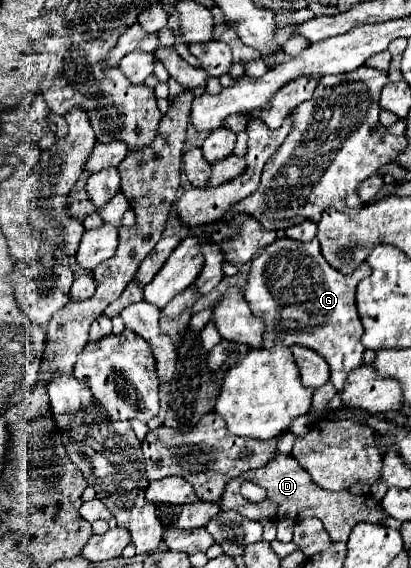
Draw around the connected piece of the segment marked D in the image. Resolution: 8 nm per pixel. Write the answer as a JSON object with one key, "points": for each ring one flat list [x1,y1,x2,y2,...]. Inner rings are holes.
{"points":[[277,454,273,462,269,462,267,466,259,468,259,470,249,470,245,474,241,474,237,480,229,482,221,500,221,508,223,510,237,510,239,514,243,514,249,520,263,520,263,518,271,518,271,520,281,520,281,518,291,518,291,520,305,520,305,518,319,518,323,520,325,530,329,532,333,542,347,542,351,530,355,524,359,522,369,522,369,524,385,524,385,510,379,506,381,502,375,500,373,496,353,496,347,490,339,490,339,492,331,492,325,488,319,488,309,474,305,474,305,470,297,464,295,458,285,456,285,454],[249,480,255,482,257,486,261,486,267,492,267,498,259,504,249,502,247,498,243,498,239,494,241,484]]}

